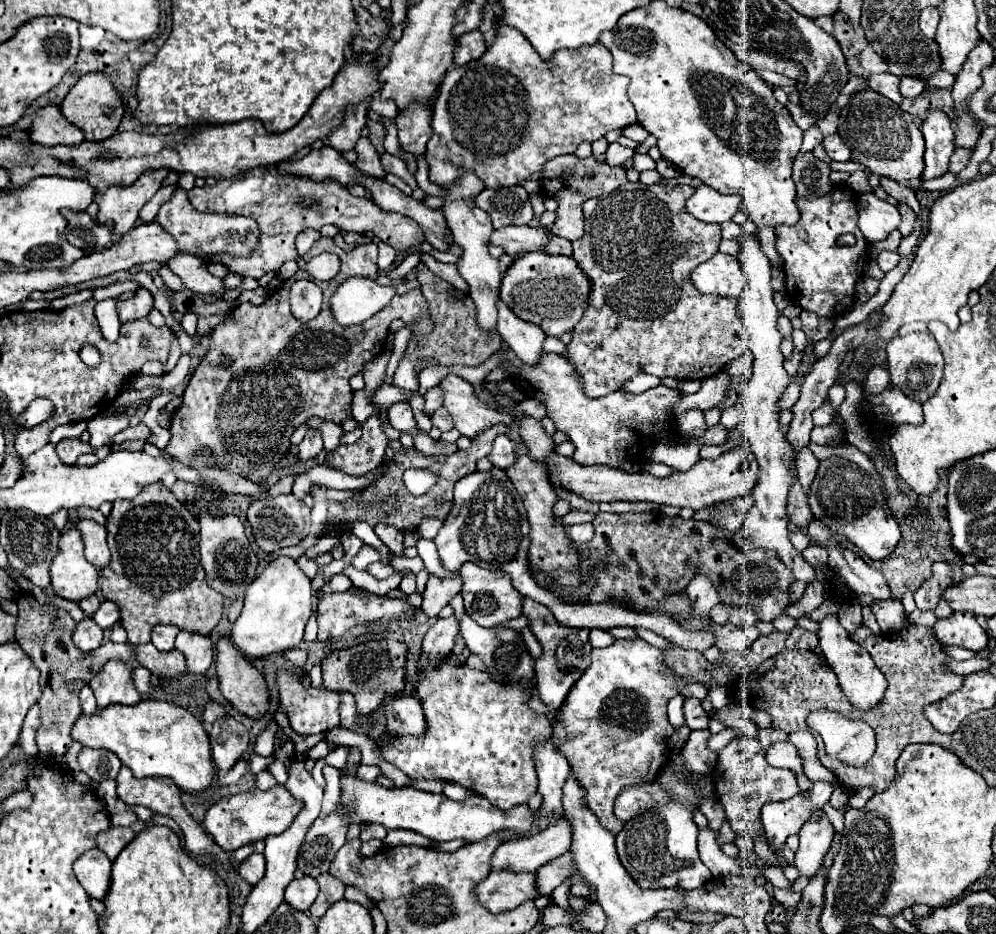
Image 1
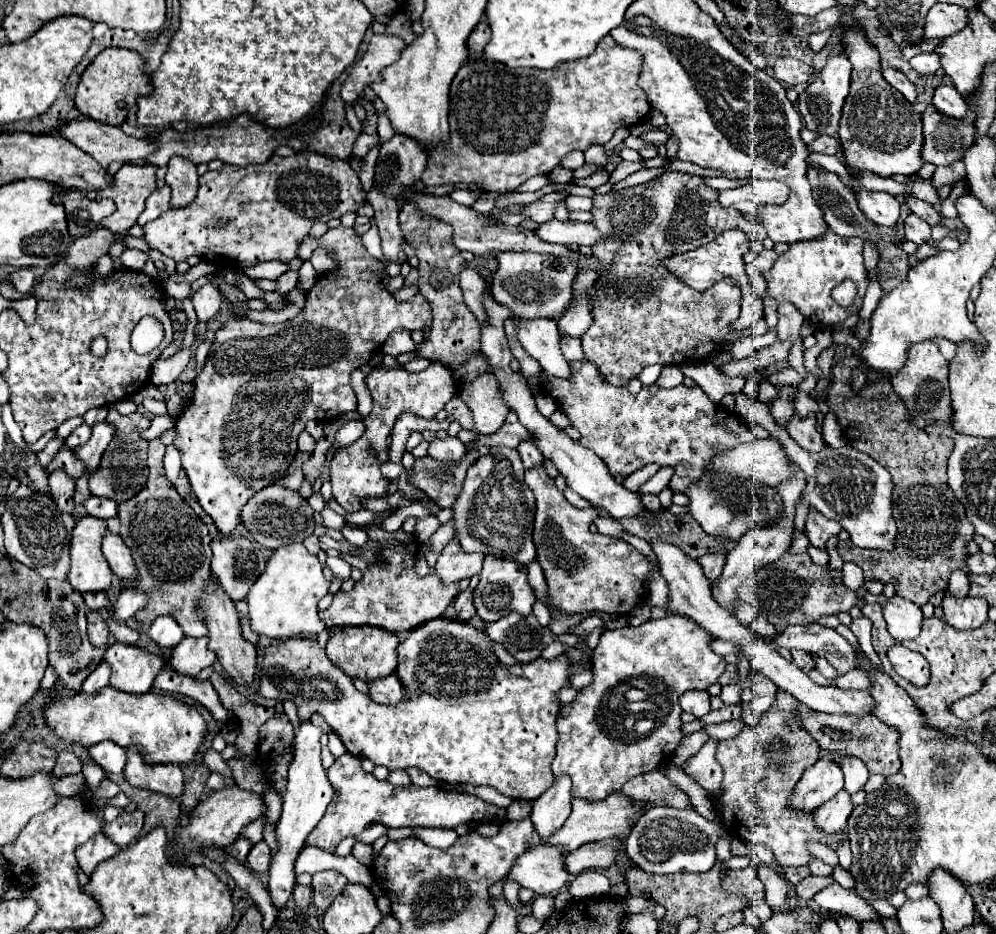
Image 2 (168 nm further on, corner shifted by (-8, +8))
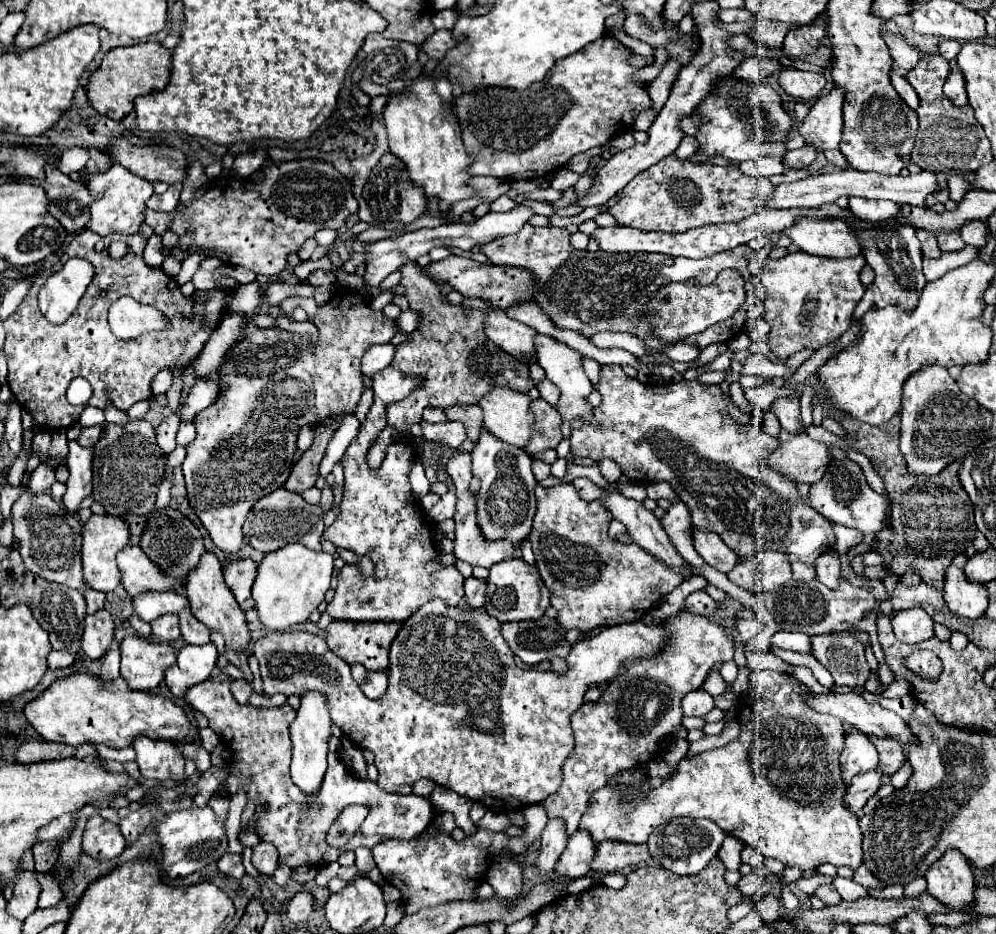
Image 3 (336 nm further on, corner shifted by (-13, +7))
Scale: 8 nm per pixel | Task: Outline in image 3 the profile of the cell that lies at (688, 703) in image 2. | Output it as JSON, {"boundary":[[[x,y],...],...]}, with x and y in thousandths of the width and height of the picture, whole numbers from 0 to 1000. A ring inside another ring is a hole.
{"boundary":[[[700,738],[686,748],[686,763],[692,768],[708,768],[716,757],[716,744],[706,738]]]}

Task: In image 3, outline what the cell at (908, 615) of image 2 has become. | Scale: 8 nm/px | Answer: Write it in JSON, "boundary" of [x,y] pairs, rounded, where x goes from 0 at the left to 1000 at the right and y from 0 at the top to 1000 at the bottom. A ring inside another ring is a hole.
{"boundary":[[[913,652],[913,654],[901,654],[895,663],[897,676],[905,688],[919,691],[929,684],[939,682],[937,676],[937,663],[925,652]]]}

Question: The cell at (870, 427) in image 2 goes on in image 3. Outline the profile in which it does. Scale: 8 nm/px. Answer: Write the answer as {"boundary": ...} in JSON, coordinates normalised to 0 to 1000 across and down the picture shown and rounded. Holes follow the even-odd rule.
{"boundary":[[[899,444],[899,449],[887,453],[885,457],[872,457],[860,449],[848,446],[844,449],[844,455],[854,466],[858,466],[858,472],[854,472],[856,481],[877,494],[879,504],[885,509],[891,521],[895,558],[893,564],[881,571],[877,579],[877,586],[889,596],[889,607],[903,616],[911,609],[921,609],[931,626],[945,633],[947,616],[949,609],[955,605],[955,599],[963,592],[969,592],[981,571],[977,539],[973,530],[969,530],[969,524],[961,513],[965,496],[957,496],[937,511],[919,511],[911,504],[909,491],[903,487],[903,451],[905,446]]]}

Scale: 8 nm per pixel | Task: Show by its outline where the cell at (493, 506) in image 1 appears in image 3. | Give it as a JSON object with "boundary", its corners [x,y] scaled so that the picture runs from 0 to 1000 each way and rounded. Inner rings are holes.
{"boundary":[[[483,459],[483,470],[477,474],[473,483],[475,509],[483,515],[483,524],[479,528],[479,558],[485,573],[491,579],[511,577],[521,584],[533,571],[535,554],[537,554],[537,519],[539,513],[533,504],[533,489],[511,474],[503,474],[503,470],[495,470],[491,461]]]}

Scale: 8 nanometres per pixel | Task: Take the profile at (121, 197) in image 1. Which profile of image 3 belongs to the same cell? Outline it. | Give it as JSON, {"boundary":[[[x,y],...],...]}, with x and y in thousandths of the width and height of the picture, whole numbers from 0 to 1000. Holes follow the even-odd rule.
{"boundary":[[[113,175],[105,185],[95,185],[95,187],[87,187],[83,192],[83,198],[91,204],[91,207],[103,207],[101,211],[97,211],[95,215],[89,217],[89,228],[91,234],[85,241],[85,245],[95,247],[97,252],[111,252],[111,249],[138,249],[140,241],[146,237],[146,215],[154,209],[154,196],[148,192],[142,192],[138,187],[134,187],[132,183],[128,183],[126,179]]]}

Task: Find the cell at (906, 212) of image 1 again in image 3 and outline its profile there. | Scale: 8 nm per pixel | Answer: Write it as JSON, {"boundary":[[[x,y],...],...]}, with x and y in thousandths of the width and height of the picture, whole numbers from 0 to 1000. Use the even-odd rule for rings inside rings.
{"boundary":[[[921,247],[921,254],[925,258],[925,271],[927,271],[927,275],[933,275],[933,277],[945,275],[945,267],[943,267],[941,256],[939,256],[937,249],[933,249],[933,247]]]}

